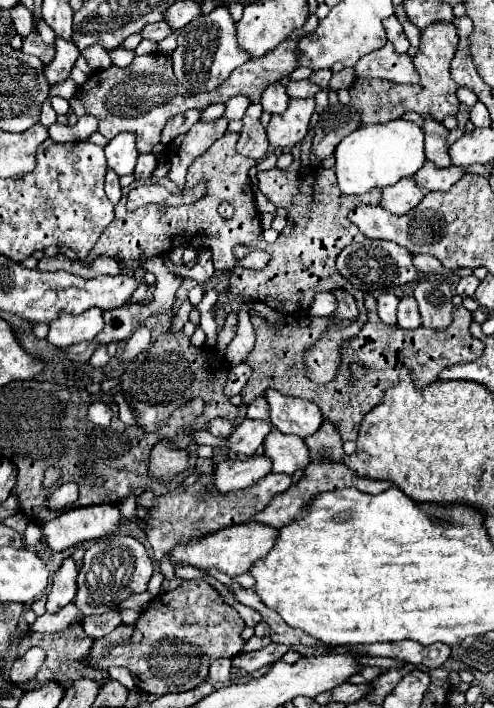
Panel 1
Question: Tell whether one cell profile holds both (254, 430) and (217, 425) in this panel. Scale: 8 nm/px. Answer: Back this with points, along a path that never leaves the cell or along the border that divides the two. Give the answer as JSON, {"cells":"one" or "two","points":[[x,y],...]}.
{"cells":"two","points":[[207,430],[214,437],[227,439],[227,436],[230,436],[231,432],[234,432],[234,429],[236,428],[236,421]]}

